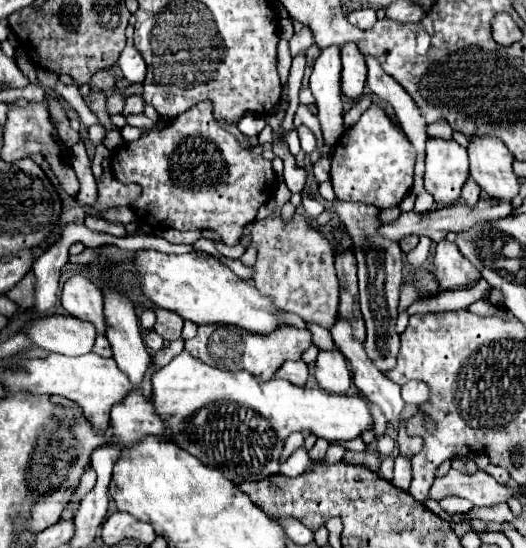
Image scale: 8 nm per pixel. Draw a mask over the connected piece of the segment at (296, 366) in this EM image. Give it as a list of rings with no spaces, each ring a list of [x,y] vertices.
[[[297,360],[297,362],[285,362],[277,374],[277,378],[283,378],[283,380],[289,380],[291,384],[295,386],[305,386],[305,380],[307,380],[307,364],[303,360]]]

